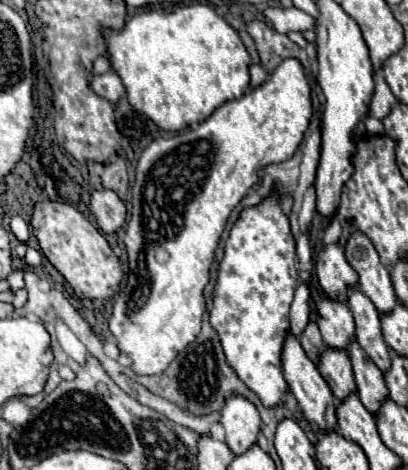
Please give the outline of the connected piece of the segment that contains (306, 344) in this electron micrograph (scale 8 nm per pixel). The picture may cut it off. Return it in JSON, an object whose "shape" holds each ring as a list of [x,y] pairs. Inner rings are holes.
{"shape":[[[312,319],[304,327],[304,331],[300,335],[300,343],[302,343],[306,355],[316,363],[320,351],[324,349],[324,341],[322,341],[322,335],[320,335],[320,331],[318,331],[318,327],[316,327],[316,323]]]}

